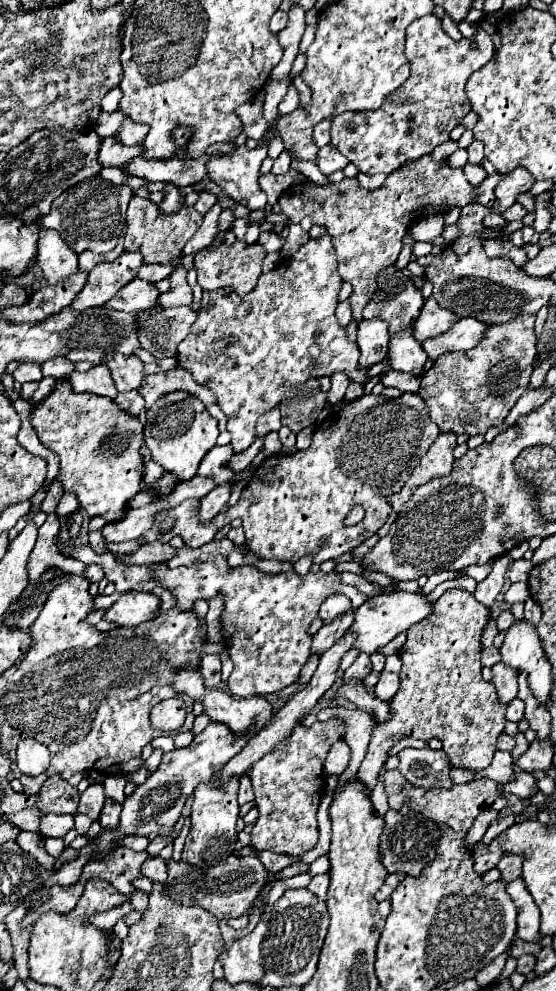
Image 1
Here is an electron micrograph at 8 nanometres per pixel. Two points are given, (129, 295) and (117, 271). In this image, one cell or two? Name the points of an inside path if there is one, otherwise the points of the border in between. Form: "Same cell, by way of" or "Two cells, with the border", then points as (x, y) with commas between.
Two cells, with the border (105, 306), (106, 302), (113, 298), (113, 295), (116, 295), (124, 286), (127, 286), (137, 277)

